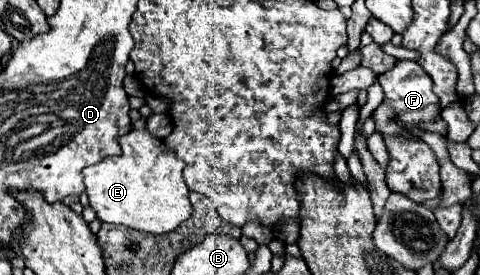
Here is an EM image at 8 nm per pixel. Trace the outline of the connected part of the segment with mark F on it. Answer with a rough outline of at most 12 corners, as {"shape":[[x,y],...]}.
{"shape":[[416,61],[378,75],[372,121],[384,139],[440,117],[434,83]]}

